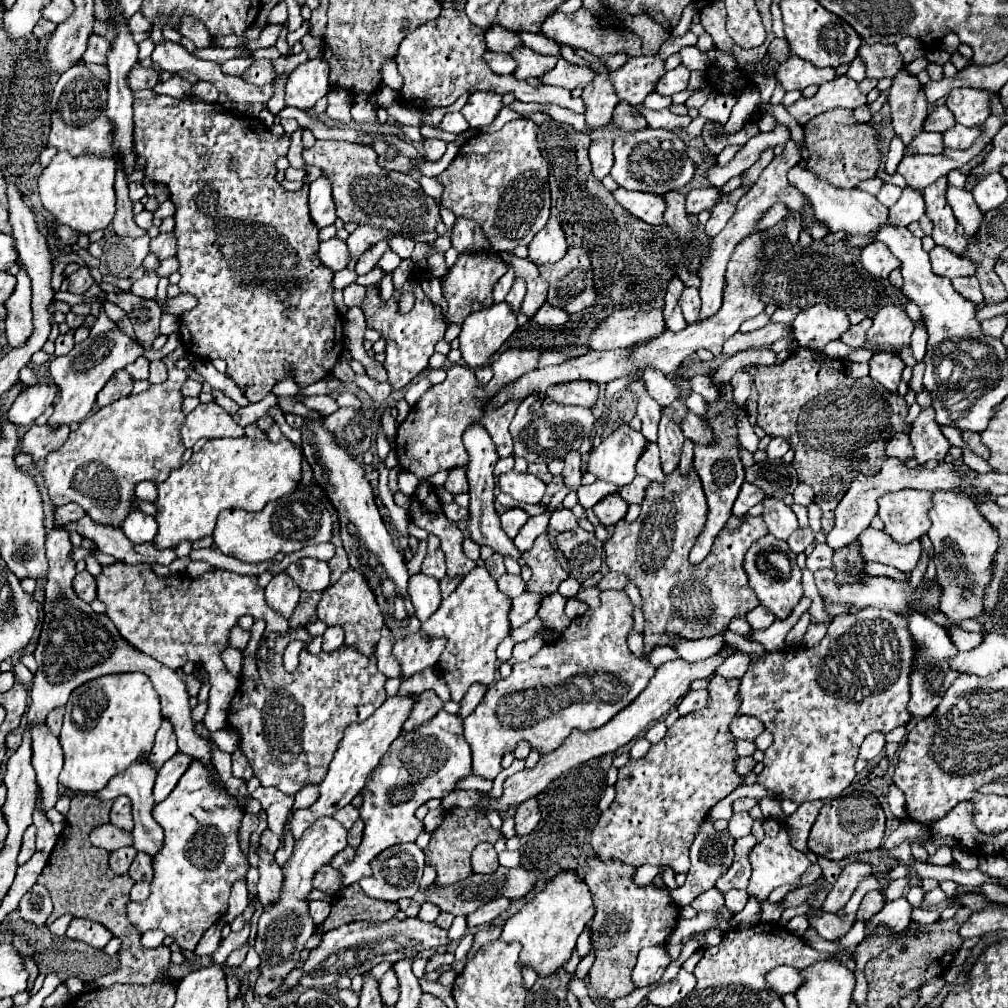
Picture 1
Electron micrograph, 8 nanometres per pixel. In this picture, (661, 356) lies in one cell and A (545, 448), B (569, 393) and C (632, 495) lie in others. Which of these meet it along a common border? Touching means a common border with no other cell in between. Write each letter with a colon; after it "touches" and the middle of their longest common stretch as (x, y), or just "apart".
A: touches (532, 395)
B: touches (571, 381)
C: apart

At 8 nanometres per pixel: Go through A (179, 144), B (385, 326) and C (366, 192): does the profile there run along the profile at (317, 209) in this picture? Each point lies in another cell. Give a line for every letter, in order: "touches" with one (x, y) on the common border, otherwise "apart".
A: touches (308, 208)
B: apart
C: touches (331, 194)

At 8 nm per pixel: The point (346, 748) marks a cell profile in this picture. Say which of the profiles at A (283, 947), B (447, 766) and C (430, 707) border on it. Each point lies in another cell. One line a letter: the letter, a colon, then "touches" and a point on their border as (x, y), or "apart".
A: touches (312, 824)
B: touches (379, 762)
C: touches (409, 712)

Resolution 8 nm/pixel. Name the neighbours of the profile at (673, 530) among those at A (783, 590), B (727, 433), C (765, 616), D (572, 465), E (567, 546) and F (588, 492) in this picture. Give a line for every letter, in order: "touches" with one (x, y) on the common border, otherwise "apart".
A: touches (746, 573)
B: touches (704, 523)
C: touches (750, 610)
D: apart
E: touches (604, 552)
F: apart

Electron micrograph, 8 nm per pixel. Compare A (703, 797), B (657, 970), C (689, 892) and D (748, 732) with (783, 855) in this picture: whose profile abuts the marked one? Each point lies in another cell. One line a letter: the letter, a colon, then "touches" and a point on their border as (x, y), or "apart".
A: apart
B: apart
C: apart
D: apart

